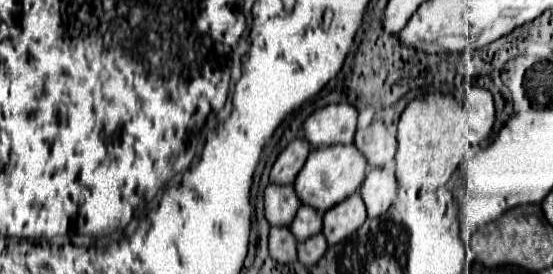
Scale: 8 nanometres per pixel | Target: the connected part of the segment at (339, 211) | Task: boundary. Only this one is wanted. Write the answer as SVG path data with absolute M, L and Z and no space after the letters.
M350 195L336 207L328 209L322 219L322 235L326 237L328 245L334 245L348 235L352 235L364 221L366 221L366 207L360 195Z

